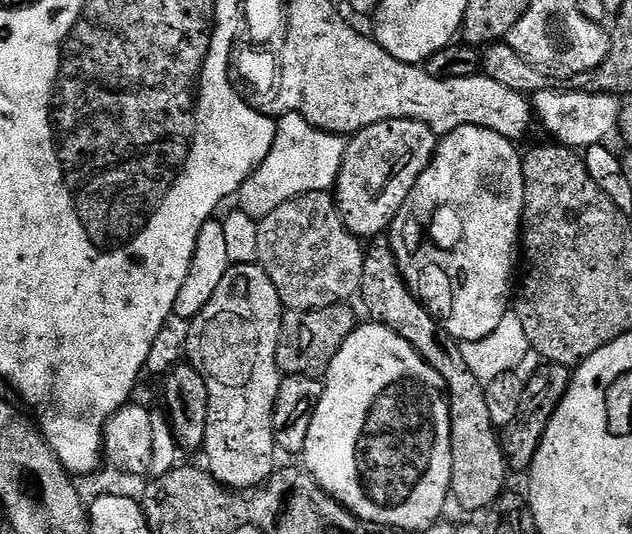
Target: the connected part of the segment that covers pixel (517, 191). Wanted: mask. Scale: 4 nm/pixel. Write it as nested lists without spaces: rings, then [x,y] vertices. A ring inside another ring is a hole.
[[[463,126],[457,127],[452,133],[444,136],[438,142],[438,148],[435,155],[426,169],[422,171],[419,178],[415,181],[407,201],[399,209],[395,220],[389,228],[389,238],[392,251],[395,252],[396,263],[399,270],[407,282],[408,288],[412,291],[419,290],[421,283],[427,283],[427,299],[425,297],[425,306],[428,312],[441,323],[441,326],[448,335],[459,343],[475,343],[485,339],[487,335],[497,330],[504,316],[509,313],[507,300],[512,300],[513,289],[511,293],[511,272],[515,269],[515,253],[517,257],[517,246],[521,241],[521,226],[523,223],[523,208],[527,202],[527,184],[523,178],[523,157],[518,153],[516,142],[503,138],[493,130],[481,126]],[[451,201],[455,204],[455,213],[459,216],[459,229],[463,232],[463,245],[459,245],[451,253]]]

